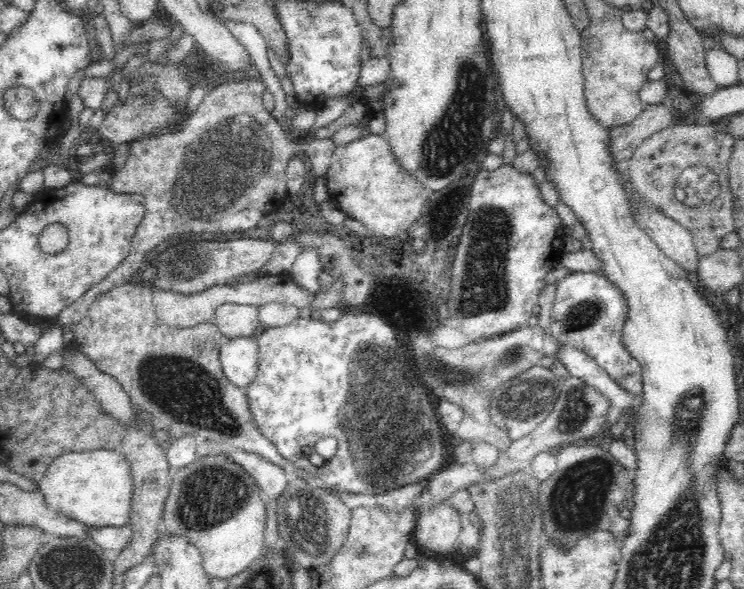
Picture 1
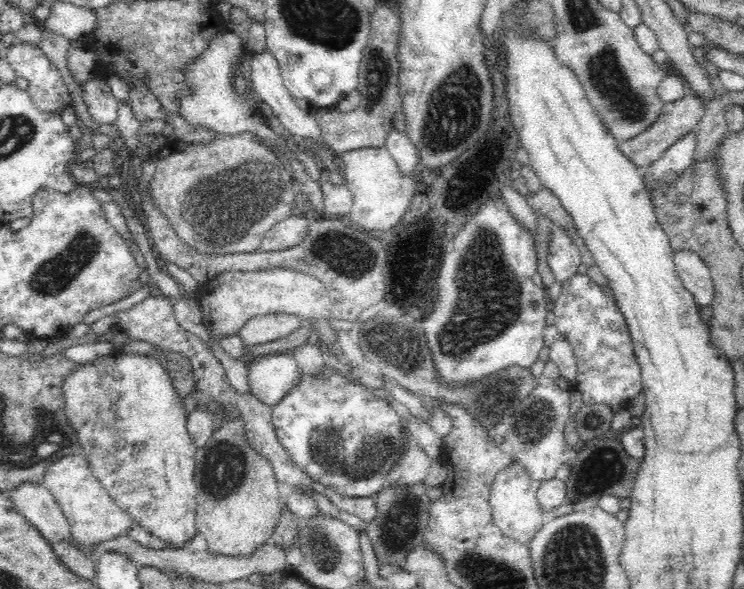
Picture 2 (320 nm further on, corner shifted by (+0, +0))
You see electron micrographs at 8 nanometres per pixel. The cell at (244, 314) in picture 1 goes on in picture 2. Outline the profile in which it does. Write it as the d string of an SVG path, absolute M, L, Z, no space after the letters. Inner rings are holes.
M265 315L252 318L238 330L238 336L245 345L266 344L288 336L307 322L293 315Z

